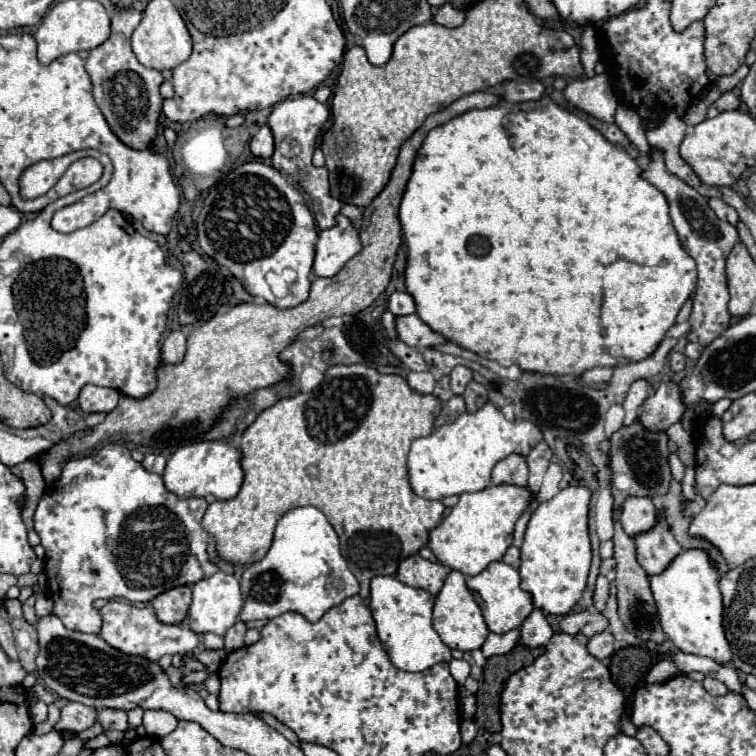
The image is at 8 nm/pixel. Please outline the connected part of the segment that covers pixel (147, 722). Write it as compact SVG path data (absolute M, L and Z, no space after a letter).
M144 711L144 729L150 737L160 739L162 735L168 735L170 731L174 731L174 727L178 725L178 719L170 713L170 711Z

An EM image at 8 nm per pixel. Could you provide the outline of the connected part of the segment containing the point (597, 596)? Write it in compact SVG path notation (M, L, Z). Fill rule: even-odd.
M600 575L600 577L598 577L598 581L596 581L596 589L594 589L594 601L598 601L598 607L606 607L608 591L610 591L608 579Z

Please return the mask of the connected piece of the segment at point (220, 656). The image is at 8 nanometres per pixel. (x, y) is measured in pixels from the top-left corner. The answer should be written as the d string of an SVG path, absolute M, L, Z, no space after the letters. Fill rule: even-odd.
M206 649L206 651L198 653L198 655L194 655L194 659L198 659L210 671L218 671L220 665L224 663L224 659L226 659L226 651L208 651Z

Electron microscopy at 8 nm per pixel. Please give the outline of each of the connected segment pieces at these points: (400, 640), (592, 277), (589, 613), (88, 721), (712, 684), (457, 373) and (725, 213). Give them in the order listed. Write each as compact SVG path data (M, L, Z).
M374 577L370 583L370 611L376 621L378 639L388 653L394 667L402 671L426 671L436 663L450 663L450 647L442 643L440 635L432 627L434 597L410 587L396 577Z
M548 97L520 105L502 103L498 107L488 109L470 109L450 119L446 125L434 127L418 149L398 217L408 247L404 283L406 291L414 297L416 315L432 331L440 333L458 347L468 349L484 359L498 361L504 367L518 365L522 371L580 377L586 369L616 367L646 359L646 355L654 353L658 343L664 339L670 325L674 325L680 307L696 287L696 263L694 259L690 259L690 255L686 255L680 245L680 239L668 215L666 197L654 185L642 179L642 169L624 149L614 147L584 119L576 117L566 109L562 111Z
M584 609L578 613L570 613L560 621L560 631L562 633L584 633L586 637L592 637L596 633L602 633L608 629L608 619L594 611L594 609Z
M68 703L62 709L62 717L60 717L56 729L80 733L80 731L90 729L94 725L94 721L96 721L96 709L94 707L88 707L82 703Z
M710 677L704 679L704 689L706 689L710 695L718 695L718 697L722 697L722 695L728 693L728 687L726 687L722 681L716 681L716 679L710 679Z
M458 365L458 367L452 369L452 373L450 373L450 387L452 387L452 391L454 391L456 395L462 395L464 389L466 389L466 385L468 385L470 381L472 381L472 371L470 371L468 367Z
M710 199L710 207L714 209L714 213L722 219L722 221L728 221L728 223L732 223L732 225L738 225L738 213L736 213L736 209L734 207L730 207L730 205L726 205L722 199Z

